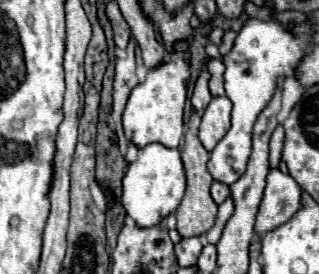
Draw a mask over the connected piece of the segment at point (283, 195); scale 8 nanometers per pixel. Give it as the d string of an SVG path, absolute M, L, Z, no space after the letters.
M270 170L268 178L266 178L266 190L256 214L256 224L254 224L254 234L258 238L262 238L264 234L276 230L278 226L282 226L284 222L288 222L300 208L302 208L302 190L296 184L296 180L290 174L282 174L280 170Z

